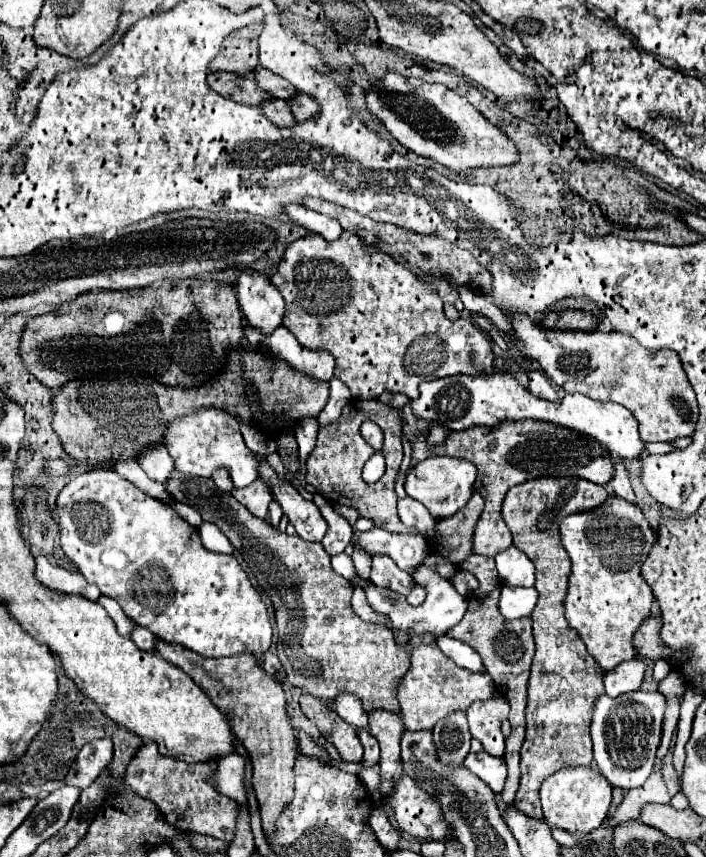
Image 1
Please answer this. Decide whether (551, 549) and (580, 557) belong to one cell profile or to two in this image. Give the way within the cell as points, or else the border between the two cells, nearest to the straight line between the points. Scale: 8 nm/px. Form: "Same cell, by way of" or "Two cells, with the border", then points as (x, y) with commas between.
Two cells, with the border (565, 610), (565, 599), (568, 593), (572, 563), (561, 541), (560, 520), (575, 513), (586, 513), (587, 511), (593, 511), (593, 509), (602, 507)

